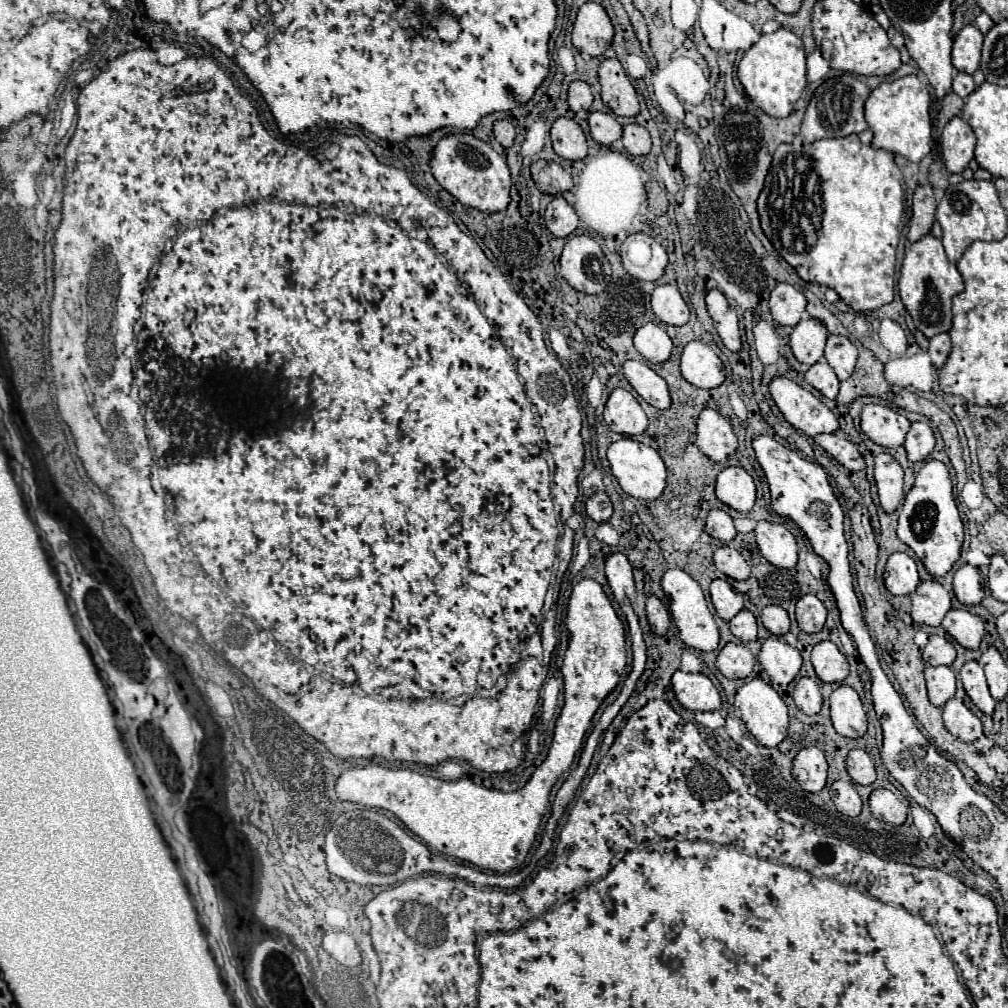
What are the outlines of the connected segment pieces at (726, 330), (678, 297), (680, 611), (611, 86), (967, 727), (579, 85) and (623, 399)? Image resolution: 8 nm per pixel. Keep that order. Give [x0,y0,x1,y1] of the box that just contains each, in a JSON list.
[[706,288,742,350],[652,286,688,326],[660,568,718,652],[598,58,640,118],[944,698,982,742],[568,80,592,112],[604,388,648,436]]

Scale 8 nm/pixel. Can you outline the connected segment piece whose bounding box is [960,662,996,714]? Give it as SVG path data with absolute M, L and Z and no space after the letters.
M966 662L960 670L960 680L974 706L984 714L992 714L996 702L990 696L984 670L978 666L978 662Z

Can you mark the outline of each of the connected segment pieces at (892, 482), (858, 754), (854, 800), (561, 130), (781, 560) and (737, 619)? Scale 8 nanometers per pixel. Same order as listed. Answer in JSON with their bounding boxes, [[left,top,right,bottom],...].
[[874,452,904,514],[846,750,876,784],[830,780,862,816],[550,118,588,160],[756,522,798,568],[730,610,756,642]]

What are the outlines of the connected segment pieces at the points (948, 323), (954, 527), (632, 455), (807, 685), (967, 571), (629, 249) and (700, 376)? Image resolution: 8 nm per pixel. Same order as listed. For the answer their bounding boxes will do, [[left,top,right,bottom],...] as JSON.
[[898,234,962,340],[898,460,964,578],[608,438,666,500],[792,676,823,716],[954,564,984,606],[620,234,668,282],[680,342,724,388]]

